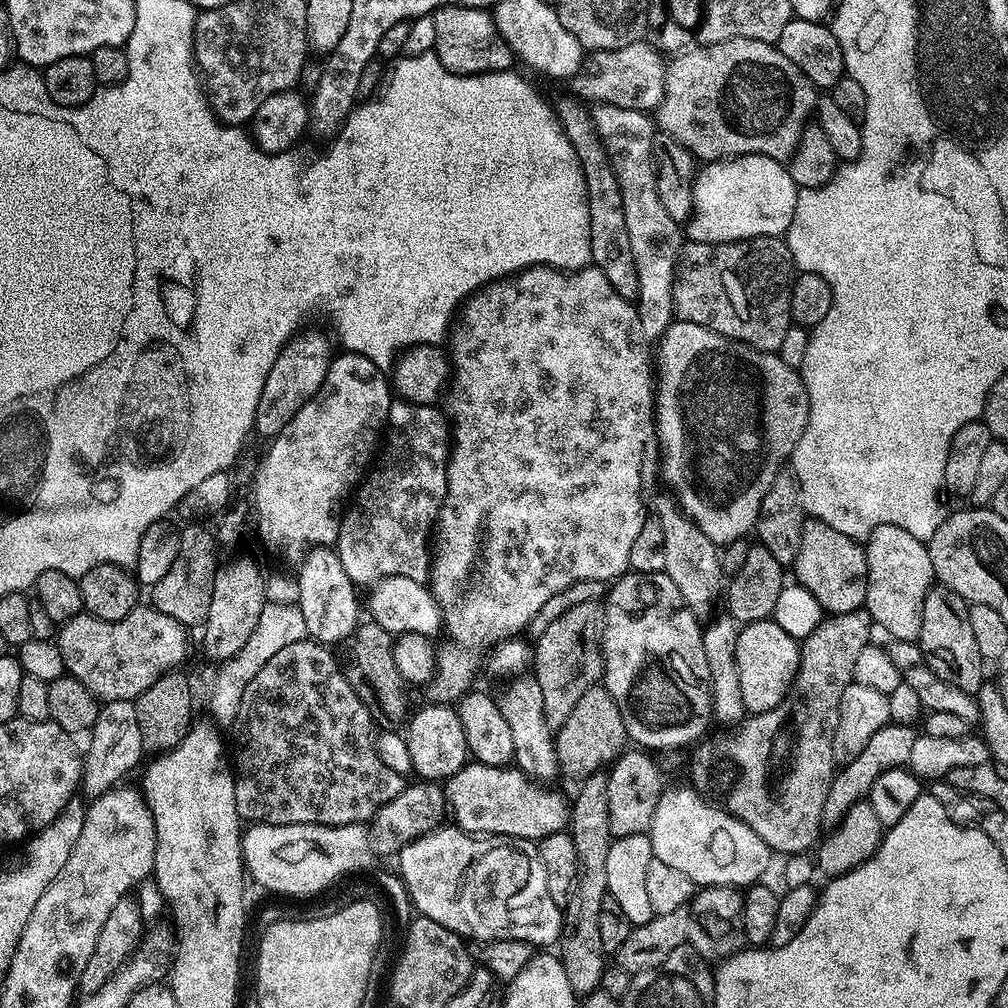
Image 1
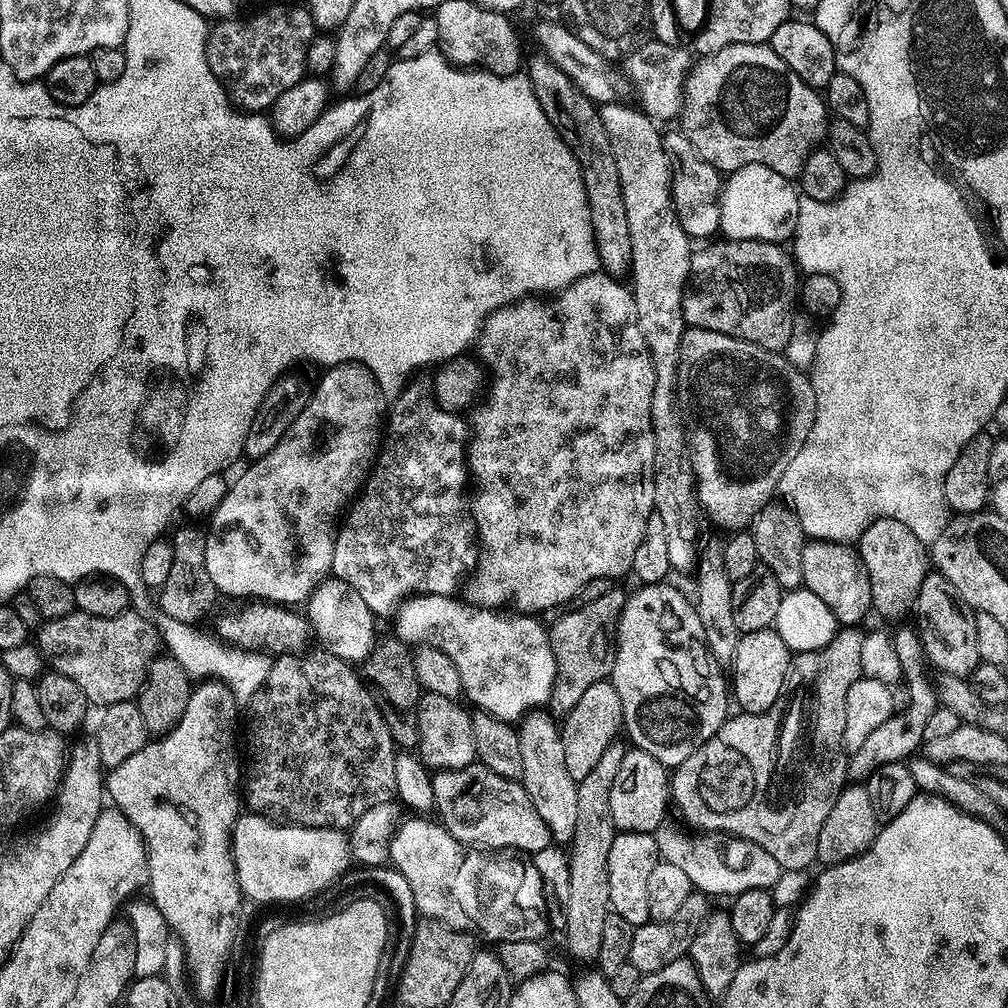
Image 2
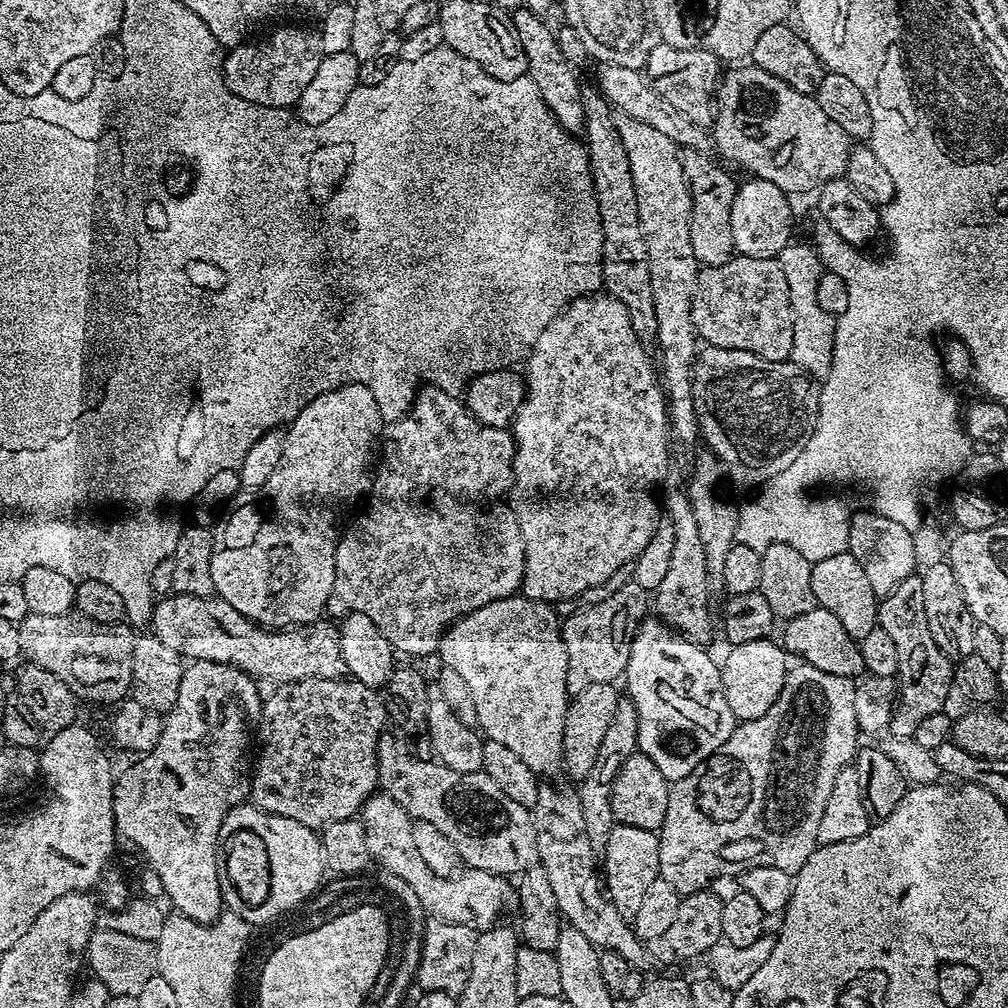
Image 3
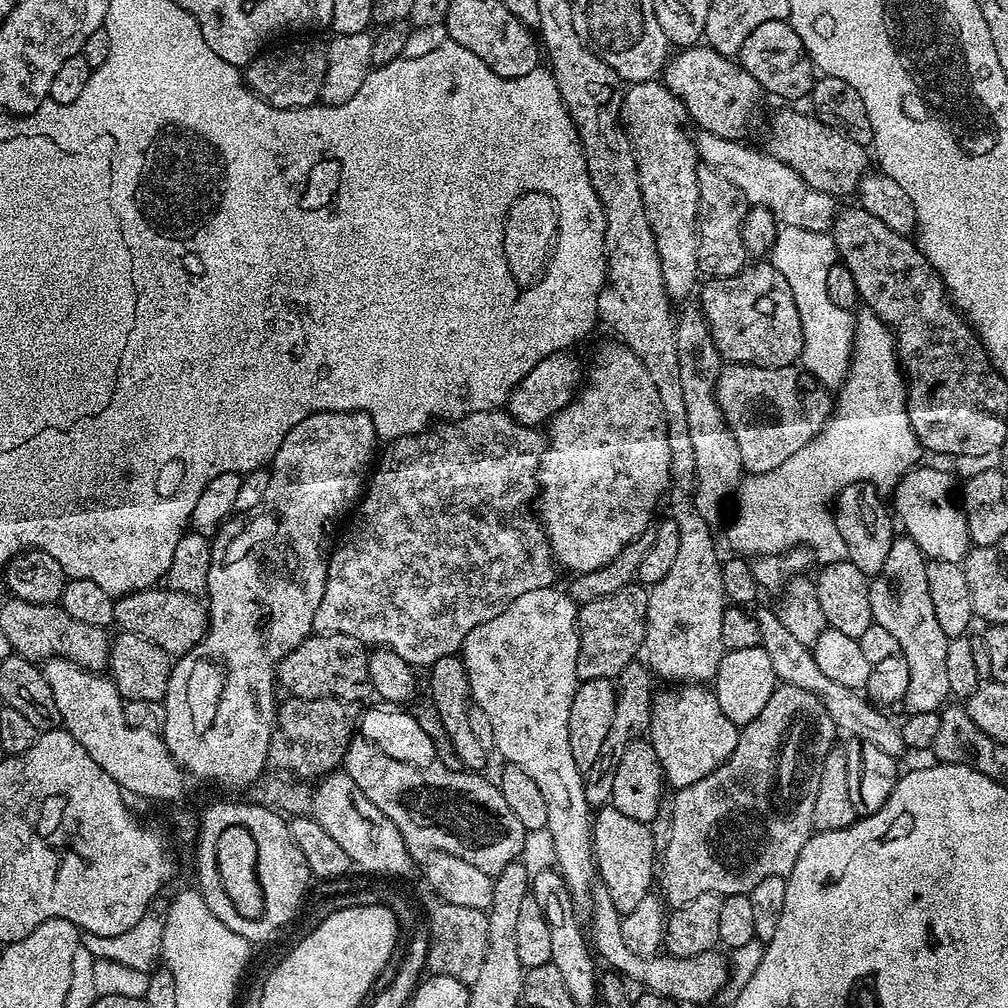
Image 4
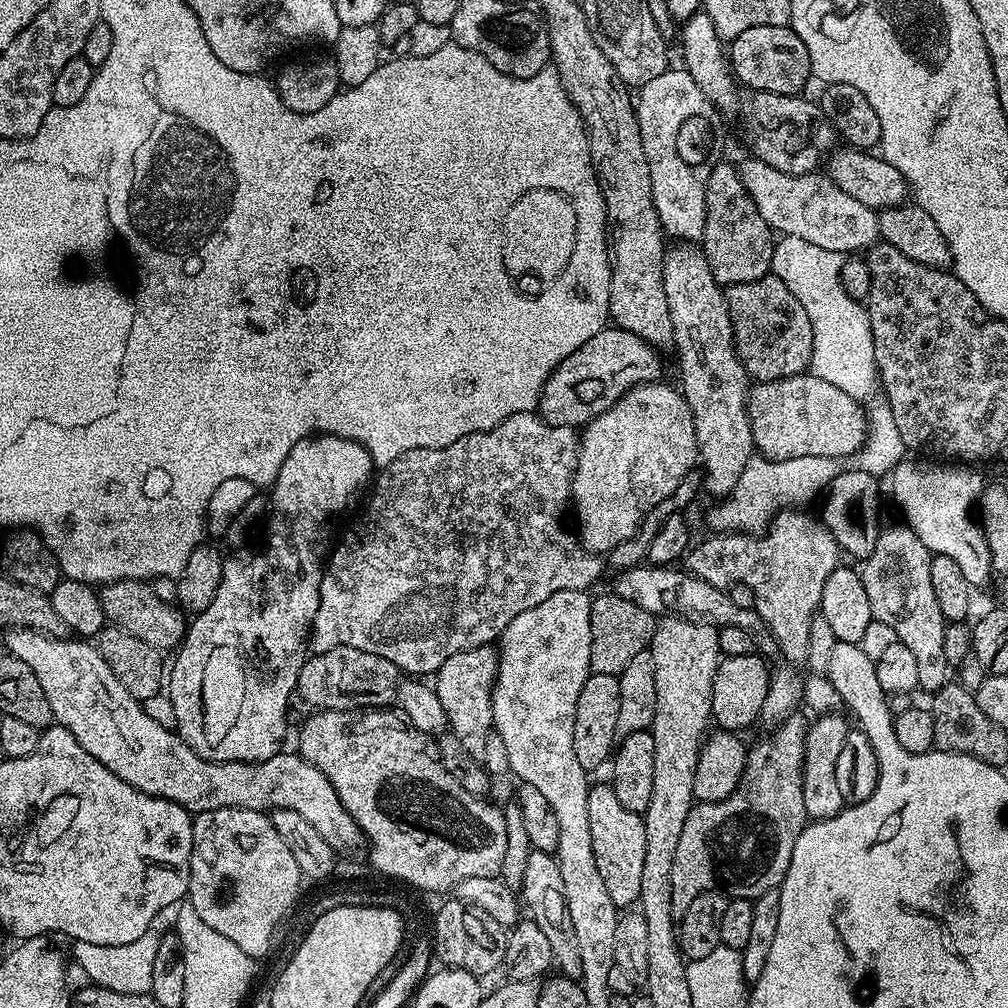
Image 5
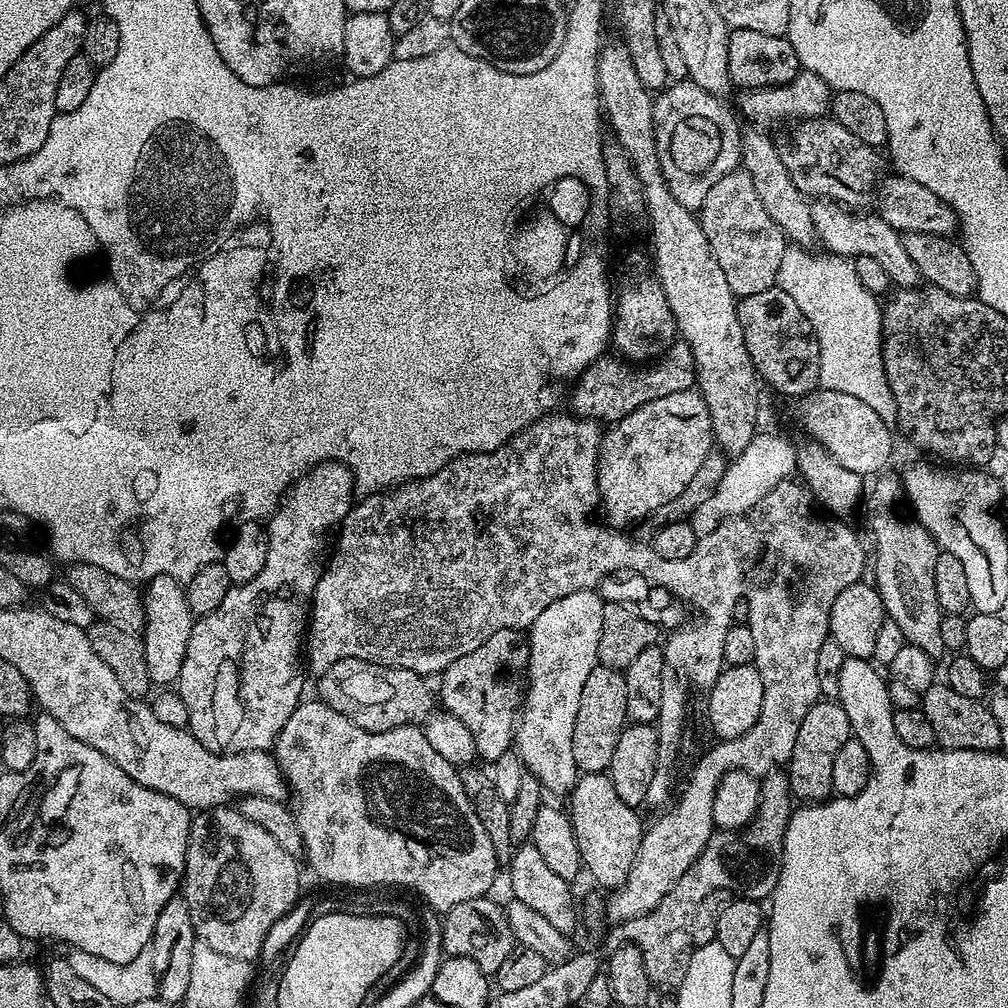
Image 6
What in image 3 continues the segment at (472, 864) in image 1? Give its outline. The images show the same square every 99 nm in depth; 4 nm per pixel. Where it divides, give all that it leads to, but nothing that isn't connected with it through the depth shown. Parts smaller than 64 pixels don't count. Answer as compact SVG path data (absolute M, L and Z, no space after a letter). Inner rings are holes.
M391 794L372 795L362 809L362 823L366 830L369 857L375 863L377 860L381 869L398 874L418 894L429 917L468 924L471 928L483 930L492 927L511 904L513 907L517 903L518 892L513 881L496 876L493 872L468 868L464 873L461 871L451 876L438 876L434 870L430 870L430 866L422 862L414 844L413 817Z

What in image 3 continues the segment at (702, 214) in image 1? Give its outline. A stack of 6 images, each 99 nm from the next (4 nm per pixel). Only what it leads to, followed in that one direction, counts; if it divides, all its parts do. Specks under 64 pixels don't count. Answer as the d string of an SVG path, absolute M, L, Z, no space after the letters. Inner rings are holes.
M748 178L739 185L730 210L730 230L734 230L734 246L741 256L777 259L792 234L792 208L788 205L789 193L783 192L774 182Z

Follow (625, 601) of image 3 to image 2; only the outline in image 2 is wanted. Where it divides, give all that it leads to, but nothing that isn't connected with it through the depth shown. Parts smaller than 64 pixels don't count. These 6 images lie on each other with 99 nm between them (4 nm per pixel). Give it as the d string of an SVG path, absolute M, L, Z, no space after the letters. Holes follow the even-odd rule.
M611 586L602 598L595 599L589 605L561 611L559 613L561 616L550 624L548 637L554 654L556 673L547 707L552 708L550 712L553 717L567 716L570 710L574 710L574 705L582 699L582 694L589 686L594 686L594 682L611 677L616 625L620 622L620 615L628 597L627 591L623 592L617 586Z

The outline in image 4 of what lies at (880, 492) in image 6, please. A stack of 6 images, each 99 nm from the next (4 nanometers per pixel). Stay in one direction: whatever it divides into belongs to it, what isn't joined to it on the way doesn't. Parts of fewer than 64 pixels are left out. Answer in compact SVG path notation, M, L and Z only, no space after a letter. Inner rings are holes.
M907 534L897 535L893 539L890 554L886 554L886 562L882 562L878 575L871 577L868 593L873 621L894 634L900 647L899 655L904 656L906 666L910 666L910 684L906 686L902 701L903 711L908 714L939 712L950 700L950 681L946 675L946 646L950 638L942 626L938 626L938 618L934 618L934 602L930 602L930 586L926 582L926 557Z

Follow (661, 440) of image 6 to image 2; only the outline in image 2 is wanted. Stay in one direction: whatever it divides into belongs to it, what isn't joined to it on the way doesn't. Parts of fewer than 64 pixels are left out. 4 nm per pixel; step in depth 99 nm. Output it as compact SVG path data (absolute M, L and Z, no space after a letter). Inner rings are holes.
M601 270L601 271L598 271L598 272L591 272L591 273L590 273L590 275L588 275L588 276L583 276L583 277L582 277L582 278L578 278L578 279L577 279L577 280L576 280L576 281L574 281L574 282L573 282L573 284L571 284L571 285L570 285L570 286L569 286L569 287L568 287L568 288L562 288L562 289L560 289L560 291L559 291L559 292L557 292L557 293L555 293L555 295L553 295L553 296L552 296L552 297L551 297L551 299L552 299L552 301L550 301L550 302L549 302L549 304L542 304L542 303L540 303L540 302L538 302L538 301L539 301L539 300L529 300L529 299L526 299L526 298L525 298L525 299L522 299L522 300L520 300L520 301L517 301L517 302L516 302L516 303L514 303L514 304L512 304L512 305L508 305L508 306L507 306L507 307L505 307L505 308L500 308L500 309L497 309L497 310L496 310L496 311L494 311L494 312L492 312L492 313L490 313L490 315L489 315L489 316L488 316L488 317L487 317L487 319L485 319L485 320L484 320L484 326L483 326L483 328L481 328L481 329L480 329L480 334L479 334L479 337L478 337L478 349L479 349L479 348L480 348L480 353L478 353L478 356L479 356L479 359L480 359L480 360L481 360L481 361L482 361L482 363L483 363L483 365L484 365L484 367L485 367L485 369L487 369L487 371L488 371L488 372L489 372L489 373L490 373L490 374L491 374L491 377L492 377L492 374L493 374L493 376L494 376L494 384L493 384L493 386L492 386L492 383L491 383L491 386L490 386L490 392L491 392L491 388L492 388L492 394L491 394L491 395L490 395L490 396L489 396L489 398L488 398L488 402L487 402L487 403L486 403L486 404L485 404L485 405L484 405L484 406L483 406L483 407L482 407L482 408L481 408L481 410L480 410L480 413L478 413L478 414L477 414L477 416L476 416L476 424L475 424L475 420L474 420L474 439L473 439L473 440L472 440L472 441L471 441L471 444L470 444L470 447L469 447L469 450L468 450L468 463L469 463L469 467L470 467L470 472L471 472L471 475L472 475L472 476L473 476L473 477L474 477L474 478L475 478L475 481L476 481L476 478L477 478L477 480L478 480L478 481L479 481L479 482L480 482L480 486L481 486L481 488L482 488L482 489L483 489L483 492L482 492L482 494L481 494L481 495L480 495L480 496L479 496L479 498L478 498L478 500L477 500L477 502L476 502L476 499L475 499L475 502L474 502L474 515L475 515L475 518L476 518L476 527L477 527L477 529L478 529L478 540L479 540L479 543L480 543L480 544L481 544L481 545L482 545L482 553L481 553L481 555L480 555L480 558L479 558L479 560L478 560L478 561L477 561L477 565L476 565L476 571L475 571L475 572L474 572L474 573L473 573L473 576L472 576L472 577L471 577L471 580L470 580L470 581L469 581L469 584L468 584L468 585L467 585L467 588L466 588L466 592L469 592L469 594L470 594L470 595L472 595L472 596L469 596L469 597L470 597L470 600L471 600L471 603L474 603L474 604L478 604L478 605L481 605L481 606L483 606L483 607L485 607L485 608L494 608L494 609L499 609L499 608L500 608L500 607L501 607L501 606L511 606L511 607L512 607L512 608L513 608L513 609L515 609L515 611L518 611L518 612L527 612L527 613L529 613L529 614L544 614L544 613L540 613L540 612L544 612L544 611L546 611L546 610L547 610L547 608L556 608L556 607L557 607L557 608L556 608L556 609L559 609L559 608L560 608L560 607L561 607L561 606L568 606L568 605L571 605L571 604L572 604L572 603L573 603L573 601L575 601L575 598L576 598L576 596L577 596L577 595L578 595L578 594L579 594L579 592L580 592L580 591L581 591L581 590L582 590L582 589L583 589L583 587L584 587L584 586L586 586L586 585L587 585L587 584L588 584L588 583L594 583L594 582L596 582L596 581L599 581L599 582L604 582L604 581L607 581L607 580L608 580L608 579L609 579L609 578L610 578L610 577L607 577L607 576L620 576L620 575L622 575L622 574L623 574L623 572L625 572L625 574L628 574L628 573L631 573L631 570L632 570L632 563L633 563L633 562L634 562L634 554L635 554L635 552L636 552L636 551L638 551L638 542L642 542L642 534L646 534L646 522L647 522L647 521L648 521L648 519L649 519L649 518L650 518L650 514L651 514L651 513L652 513L652 512L653 512L653 511L654 511L654 430L653 430L653 429L652 429L652 419L651 419L651 418L650 418L650 398L654 398L654 366L653 366L653 365L652 365L652 356L651 356L651 354L650 354L650 353L648 353L648 347L647 347L647 346L646 346L646 342L645 342L645 341L644 341L644 339L643 339L643 338L642 338L642 330L641 330L641 329L640 329L640 327L639 327L639 326L638 326L638 314L637 314L637 313L636 313L636 299L635 299L635 298L634 298L634 297L633 297L633 296L632 296L632 289L631 289L631 287L629 287L629 285L628 285L628 284L627 284L627 283L624 283L624 282L621 282L621 281L620 281L620 280L619 280L619 279L617 279L617 277L614 277L614 276L610 276L610 275L608 275L608 273L607 273L607 272L605 272L605 271L603 271L603 270Z

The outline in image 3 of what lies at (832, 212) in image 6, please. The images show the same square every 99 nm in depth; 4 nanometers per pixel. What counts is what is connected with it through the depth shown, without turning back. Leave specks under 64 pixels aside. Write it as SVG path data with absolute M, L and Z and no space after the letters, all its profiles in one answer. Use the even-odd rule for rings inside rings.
M600 64L597 69L596 84L600 87L599 95L607 100L617 113L646 122L646 126L654 126L654 130L666 134L666 138L673 140L681 149L704 150L709 147L709 129L702 124L692 124L690 118L686 118L686 114L682 114L682 110L677 110L671 102L666 102L666 98L659 96L641 69L614 66L613 64Z

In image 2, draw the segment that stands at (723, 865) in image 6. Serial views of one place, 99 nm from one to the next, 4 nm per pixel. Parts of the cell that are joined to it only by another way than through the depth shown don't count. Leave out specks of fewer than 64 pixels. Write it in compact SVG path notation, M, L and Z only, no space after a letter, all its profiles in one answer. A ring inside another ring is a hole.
M844 626L836 633L835 639L831 641L825 648L819 648L814 652L798 652L789 659L788 673L784 679L782 690L778 694L778 698L774 702L774 706L770 706L770 710L759 714L732 714L725 720L722 727L713 734L711 740L708 740L702 746L698 746L698 750L694 750L694 754L690 754L690 758L686 758L686 762L682 762L679 768L675 769L670 776L670 800L680 811L680 816L692 828L701 828L701 833L712 834L708 832L729 832L727 835L732 838L741 840L749 840L751 844L756 844L762 850L766 850L766 854L770 854L770 858L774 858L774 862L778 862L781 869L785 873L800 872L803 868L808 868L811 864L817 863L816 855L818 854L818 834L822 830L822 822L826 822L826 818L830 814L830 810L834 807L834 802L838 798L838 794L846 786L848 775L849 753L844 746L844 735L846 734L846 694L850 690L850 686L854 686L854 682L860 679L862 675L862 632L856 626Z

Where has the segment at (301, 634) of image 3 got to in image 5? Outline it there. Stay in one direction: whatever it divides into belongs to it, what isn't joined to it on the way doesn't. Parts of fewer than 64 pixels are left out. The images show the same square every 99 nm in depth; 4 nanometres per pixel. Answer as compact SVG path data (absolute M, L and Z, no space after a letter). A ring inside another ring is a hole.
M116 580L99 589L105 621L111 627L126 630L134 638L142 638L157 650L175 649L186 631L186 616L173 601L163 600L155 594L151 583L143 580ZM338 646L334 650L317 652L305 659L302 670L298 674L296 692L312 710L327 710L329 712L351 713L352 708L380 708L397 699L398 689L402 684L402 673L394 666L394 662L386 662L378 654L370 654L366 650L358 650L354 646Z

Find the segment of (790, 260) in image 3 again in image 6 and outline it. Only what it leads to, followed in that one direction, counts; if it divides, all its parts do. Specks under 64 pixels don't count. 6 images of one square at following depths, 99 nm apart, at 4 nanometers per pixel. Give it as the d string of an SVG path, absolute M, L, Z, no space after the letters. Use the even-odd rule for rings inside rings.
M800 246L785 247L776 287L790 294L814 330L819 348L819 385L859 398L888 427L895 427L896 403L885 380L881 303L862 286L853 257L823 255L810 254Z

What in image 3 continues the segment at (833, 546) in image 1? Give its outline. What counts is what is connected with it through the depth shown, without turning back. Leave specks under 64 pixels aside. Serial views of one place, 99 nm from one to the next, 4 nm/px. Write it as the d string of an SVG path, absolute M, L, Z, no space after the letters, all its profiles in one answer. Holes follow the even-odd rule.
M851 552L834 554L832 558L822 558L812 565L810 586L814 586L814 598L819 607L830 610L838 622L842 622L842 630L850 634L850 638L859 642L878 626L880 606L874 586L866 579L866 570L854 559Z

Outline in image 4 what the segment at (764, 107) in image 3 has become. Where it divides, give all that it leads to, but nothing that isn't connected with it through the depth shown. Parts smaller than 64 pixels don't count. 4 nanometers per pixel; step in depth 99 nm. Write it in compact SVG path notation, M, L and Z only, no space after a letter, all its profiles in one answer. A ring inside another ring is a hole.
M780 112L773 118L772 137L766 145L768 155L788 164L790 170L797 172L814 190L822 190L833 198L851 197L870 168L870 156L865 145L854 142L846 133L805 112Z

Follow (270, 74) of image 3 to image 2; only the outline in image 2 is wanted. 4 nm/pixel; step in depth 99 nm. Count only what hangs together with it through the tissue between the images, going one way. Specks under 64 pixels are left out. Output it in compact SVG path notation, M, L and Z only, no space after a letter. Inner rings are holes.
M307 7L268 8L249 20L226 18L208 34L206 58L218 82L228 91L228 98L245 112L263 113L271 109L279 96L290 86L305 79L306 50L317 35Z

